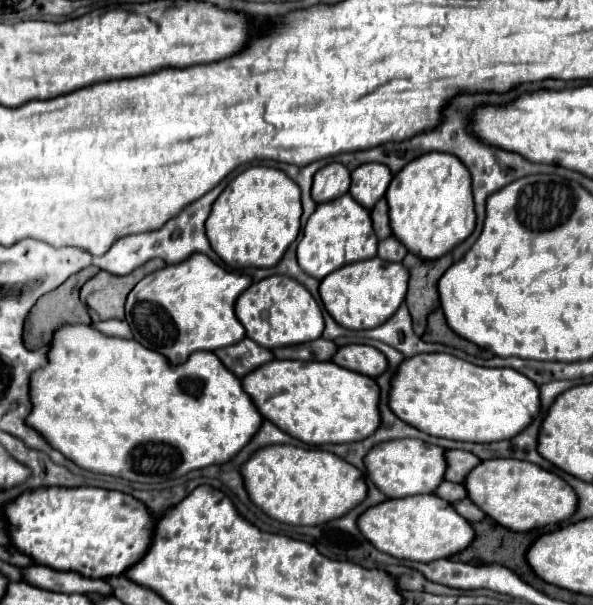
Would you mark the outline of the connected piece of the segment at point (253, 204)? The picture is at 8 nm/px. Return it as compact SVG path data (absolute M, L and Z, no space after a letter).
M252 166L238 174L218 196L206 220L212 250L232 268L270 268L280 262L300 232L300 190L282 170Z

